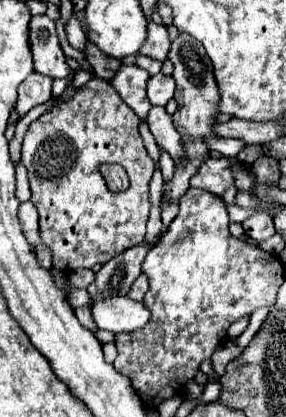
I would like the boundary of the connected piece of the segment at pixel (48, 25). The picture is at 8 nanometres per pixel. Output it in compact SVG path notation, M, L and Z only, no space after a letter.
M48 16L30 20L30 46L34 54L34 70L50 78L66 78L70 68L56 36L56 24Z

